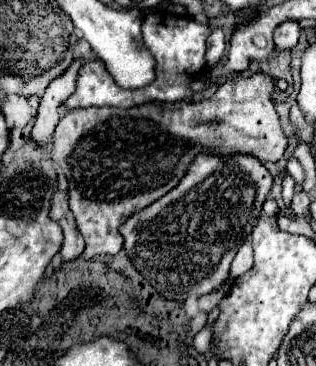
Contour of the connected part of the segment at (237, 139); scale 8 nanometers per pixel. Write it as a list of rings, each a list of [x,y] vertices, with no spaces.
[[[255,72],[255,74],[251,74],[249,78],[237,76],[237,78],[231,78],[231,80],[223,82],[211,98],[207,98],[207,100],[203,100],[203,102],[199,102],[199,104],[181,104],[179,108],[177,108],[177,106],[167,106],[167,104],[143,104],[143,106],[135,106],[135,108],[127,108],[127,110],[123,110],[123,108],[111,108],[111,106],[103,106],[103,108],[91,106],[91,108],[73,108],[73,110],[67,110],[67,112],[61,116],[61,120],[59,120],[57,128],[55,128],[55,134],[53,134],[53,160],[59,162],[63,174],[65,174],[65,178],[67,178],[67,182],[69,182],[69,208],[71,208],[75,220],[77,220],[79,232],[81,232],[83,238],[85,238],[85,250],[83,250],[83,254],[81,254],[79,258],[81,258],[81,260],[91,260],[91,258],[101,256],[101,254],[117,254],[117,252],[123,248],[123,238],[121,238],[121,234],[119,234],[119,226],[121,226],[131,214],[143,210],[143,208],[149,206],[151,202],[155,202],[155,200],[159,200],[161,196],[165,196],[167,192],[171,192],[171,190],[181,182],[181,178],[187,174],[189,166],[195,162],[195,158],[197,158],[199,154],[213,154],[213,156],[247,154],[247,156],[257,158],[257,160],[263,162],[263,164],[267,164],[267,162],[277,162],[277,160],[283,156],[285,148],[287,148],[287,136],[283,134],[283,130],[281,130],[281,126],[279,126],[279,116],[277,116],[277,112],[275,112],[273,96],[275,96],[275,86],[273,86],[271,78],[269,78],[267,74]]]

